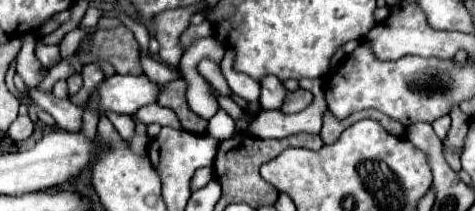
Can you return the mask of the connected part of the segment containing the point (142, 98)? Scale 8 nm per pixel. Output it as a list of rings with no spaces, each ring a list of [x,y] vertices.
[[[113,75],[99,89],[99,111],[133,115],[139,107],[155,103],[163,85],[153,83],[147,75]]]

